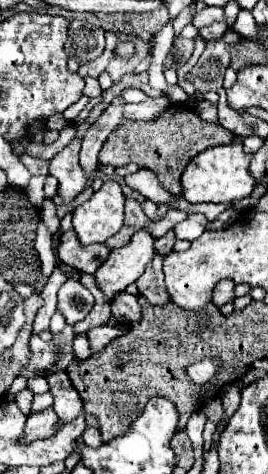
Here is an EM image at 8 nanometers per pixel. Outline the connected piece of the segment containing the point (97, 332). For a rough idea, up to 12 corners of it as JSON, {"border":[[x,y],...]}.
{"border":[[120,325],[90,329],[92,351],[102,351],[118,333]]}

